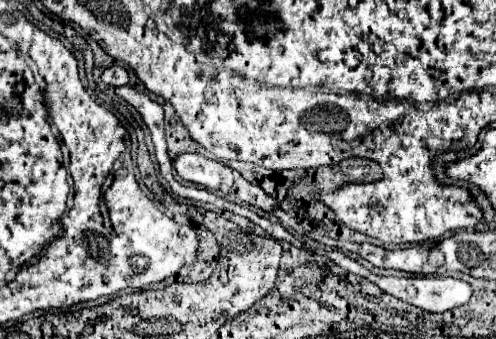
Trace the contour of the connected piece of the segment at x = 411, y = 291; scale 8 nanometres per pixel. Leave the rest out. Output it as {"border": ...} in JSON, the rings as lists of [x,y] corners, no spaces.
{"border":[[[376,278],[376,284],[392,290],[400,300],[426,312],[446,312],[462,306],[472,296],[472,286],[460,278],[404,278],[400,288],[394,278]]]}

